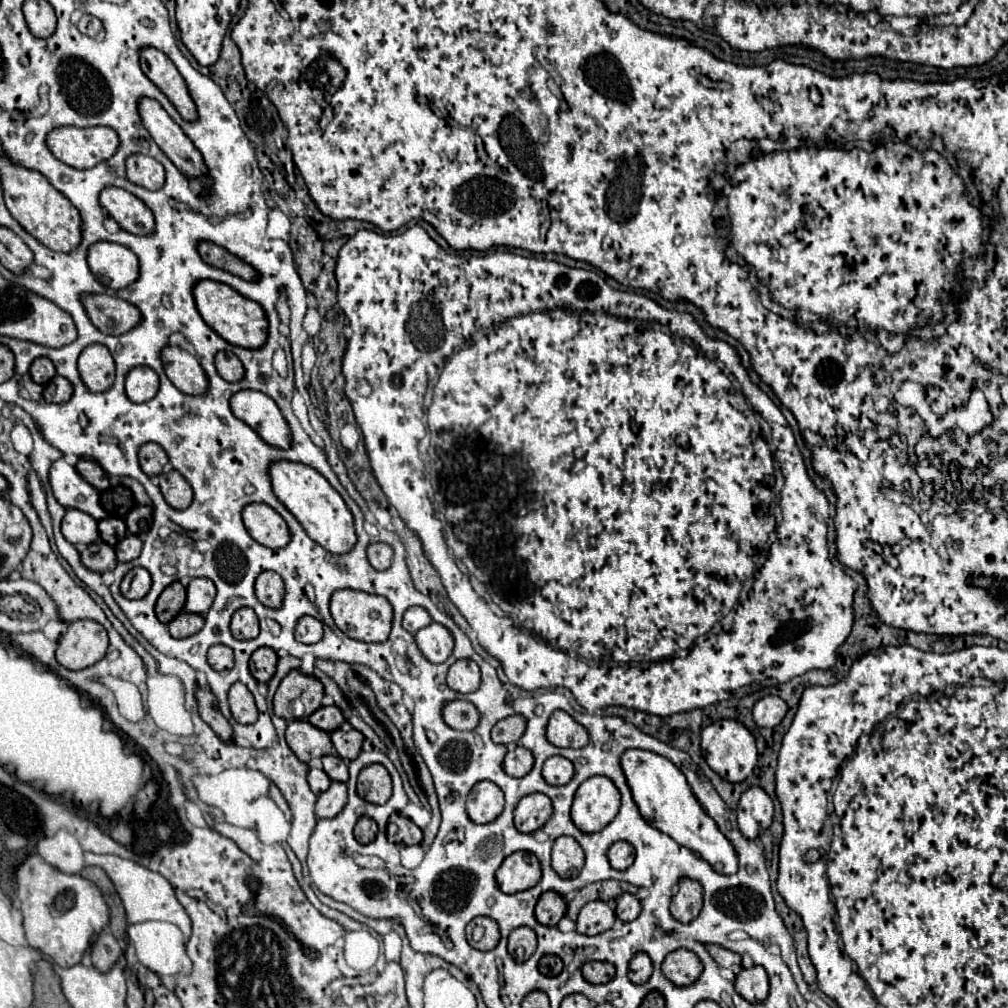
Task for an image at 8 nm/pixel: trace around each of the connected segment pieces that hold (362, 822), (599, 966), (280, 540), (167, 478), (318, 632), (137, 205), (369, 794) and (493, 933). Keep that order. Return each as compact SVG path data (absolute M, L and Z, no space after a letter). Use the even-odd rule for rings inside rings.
M360 817L358 823L356 823L356 827L354 827L354 837L362 845L366 845L366 843L372 843L374 841L376 831L378 831L378 827L376 827L376 823L370 817Z
M588 961L582 967L582 975L588 983L608 983L614 975L616 969L612 963L604 963L604 961Z
M248 503L242 509L242 521L250 537L264 547L278 549L290 541L286 521L266 503Z
M174 469L170 473L158 475L158 487L160 487L166 503L174 509L186 509L192 503L194 493L192 493L188 481Z
M302 617L296 623L296 641L312 645L322 639L322 623L314 617Z
M104 187L100 193L100 205L128 233L148 235L154 231L152 211L126 189Z
M368 765L358 775L358 795L374 805L382 805L392 795L392 781L382 765Z
M476 917L476 919L466 927L466 935L468 935L468 943L470 943L474 949L480 949L480 951L490 951L490 949L494 949L494 947L498 945L498 941L500 941L500 929L498 929L498 925L496 925L494 921L490 921L488 917ZM476 925L482 925L482 927L484 927L484 937L482 937L478 943L472 941L472 929L474 929Z

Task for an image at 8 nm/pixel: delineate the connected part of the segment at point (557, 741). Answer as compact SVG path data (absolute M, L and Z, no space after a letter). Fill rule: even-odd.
M554 711L552 713L552 717L548 721L548 727L546 727L546 739L554 747L572 747L572 749L580 749L590 741L586 729L582 725L578 725L564 711Z

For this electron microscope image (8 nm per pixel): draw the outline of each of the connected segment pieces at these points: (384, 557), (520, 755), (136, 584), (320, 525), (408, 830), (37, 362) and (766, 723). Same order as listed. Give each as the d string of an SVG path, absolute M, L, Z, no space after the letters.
M370 543L368 549L366 549L366 557L370 561L370 565L378 571L384 571L390 567L390 561L392 561L392 547L386 545L386 543Z
M514 747L506 753L502 769L510 777L524 777L526 773L530 773L532 765L534 765L534 757L530 757L530 751L522 747Z
M134 567L132 569L132 581L130 581L128 591L124 591L124 597L142 599L150 591L150 585L152 585L150 573L146 569L142 569L142 567Z
M274 461L268 467L274 495L278 501L298 519L310 539L332 553L348 553L354 547L354 521L344 499L332 489L332 485L312 467L294 461Z
M394 813L388 821L388 839L402 845L418 845L422 841L422 831L408 817Z
M38 357L34 359L34 363L30 365L30 377L34 383L38 385L46 385L46 381L50 381L56 375L54 363L48 357Z
M768 695L754 705L752 717L758 727L776 727L784 719L786 711L788 711L788 707L780 697Z

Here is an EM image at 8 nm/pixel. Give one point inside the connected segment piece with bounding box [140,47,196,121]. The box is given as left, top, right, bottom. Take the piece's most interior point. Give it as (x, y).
(157, 67)

